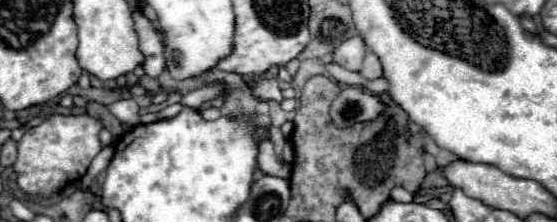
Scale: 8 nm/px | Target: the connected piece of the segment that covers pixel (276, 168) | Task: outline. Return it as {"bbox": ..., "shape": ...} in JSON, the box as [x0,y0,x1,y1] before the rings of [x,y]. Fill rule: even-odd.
{"bbox":[257,141,290,177],"shape":[[[264,141],[259,145],[257,156],[257,167],[266,175],[274,177],[290,177],[290,163],[278,159],[278,155],[274,153],[274,147],[270,141]]]}

